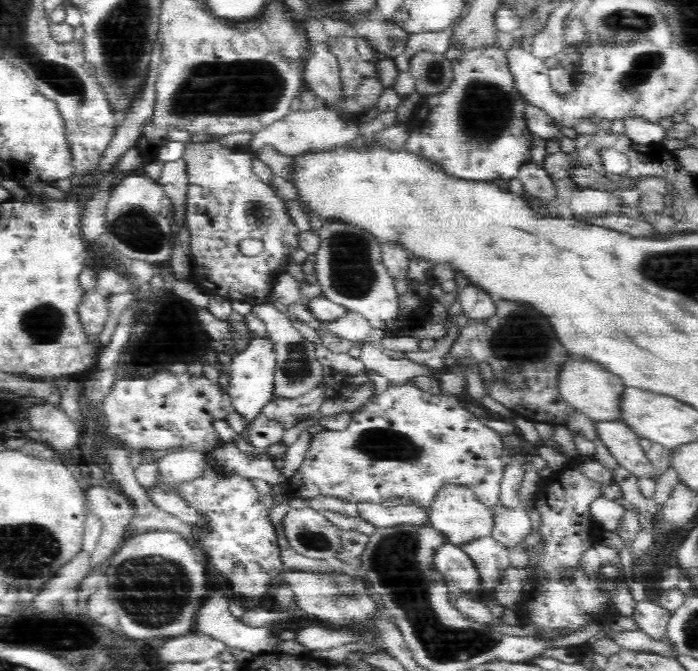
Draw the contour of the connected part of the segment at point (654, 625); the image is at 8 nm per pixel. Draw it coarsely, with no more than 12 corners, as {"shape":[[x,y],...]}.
{"shape":[[639,601],[632,618],[652,639],[667,639],[671,612]]}

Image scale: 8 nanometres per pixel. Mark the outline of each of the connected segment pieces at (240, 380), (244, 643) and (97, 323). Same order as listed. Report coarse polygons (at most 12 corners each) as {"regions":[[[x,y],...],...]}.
{"regions":[[[275,344],[231,351],[228,391],[248,423],[270,402]],[[233,588],[212,589],[195,631],[255,655],[276,651],[281,625],[248,626],[228,610]],[[88,293],[79,306],[82,333],[92,343],[108,318],[105,296]]]}

